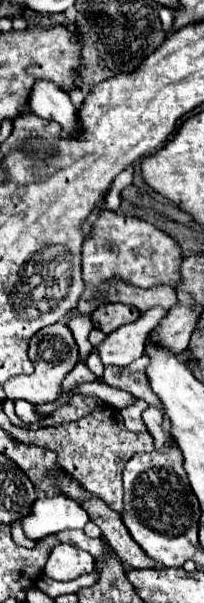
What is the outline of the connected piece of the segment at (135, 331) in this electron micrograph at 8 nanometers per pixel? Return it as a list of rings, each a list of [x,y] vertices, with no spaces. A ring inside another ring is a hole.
[[[152,307],[138,321],[132,321],[128,325],[122,325],[120,329],[106,335],[106,339],[94,347],[100,361],[108,365],[128,365],[130,361],[136,361],[144,355],[144,341],[148,333],[164,319],[168,311],[164,307]]]

